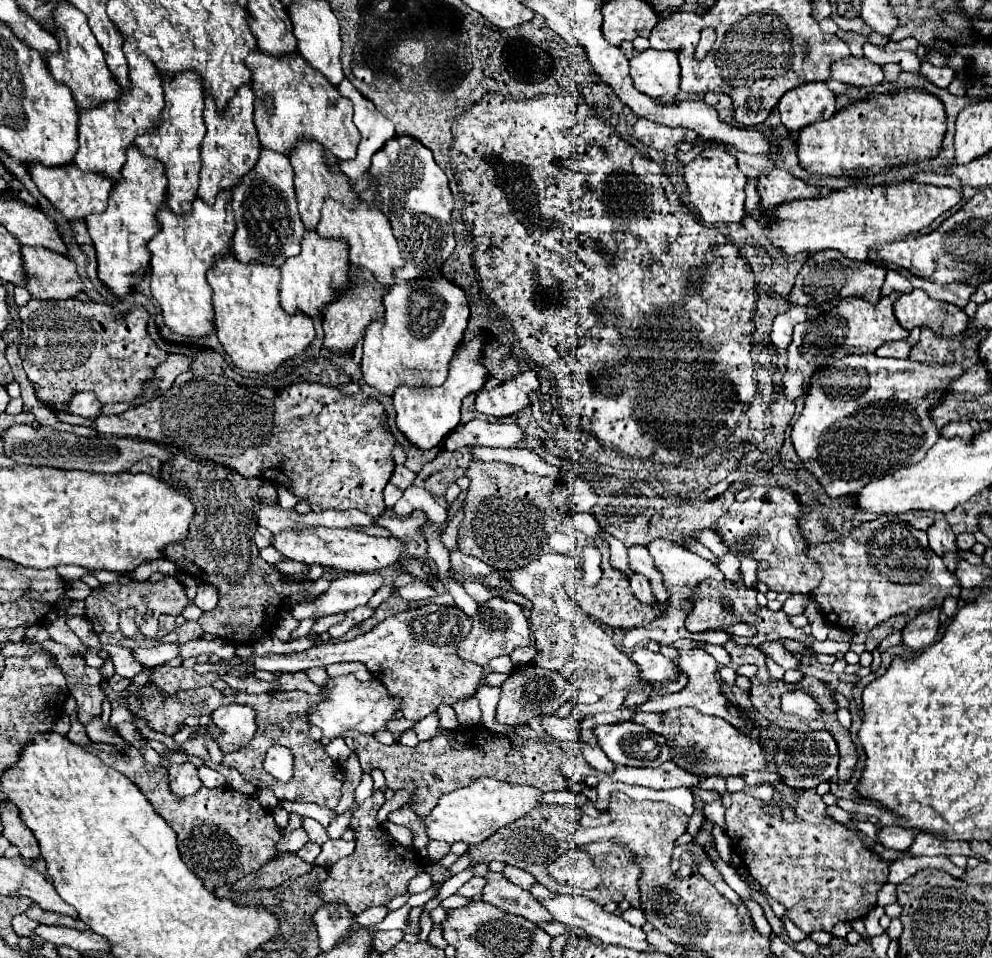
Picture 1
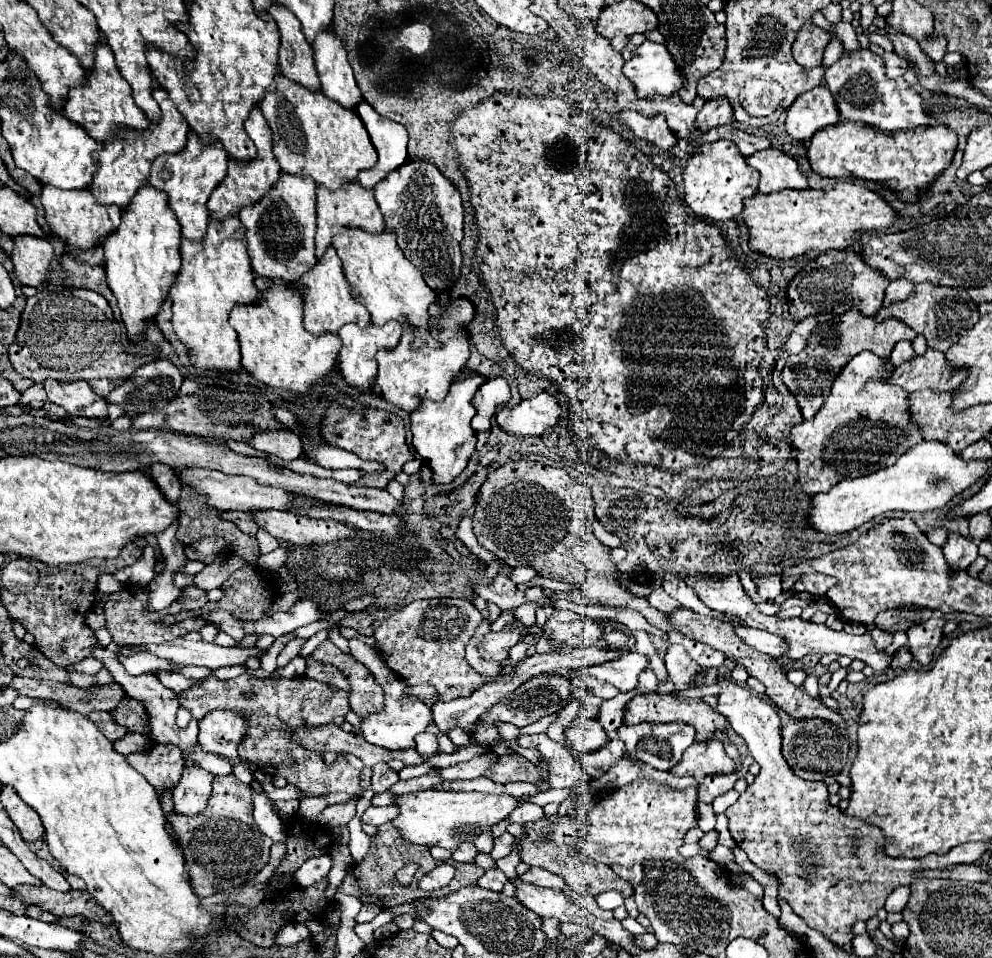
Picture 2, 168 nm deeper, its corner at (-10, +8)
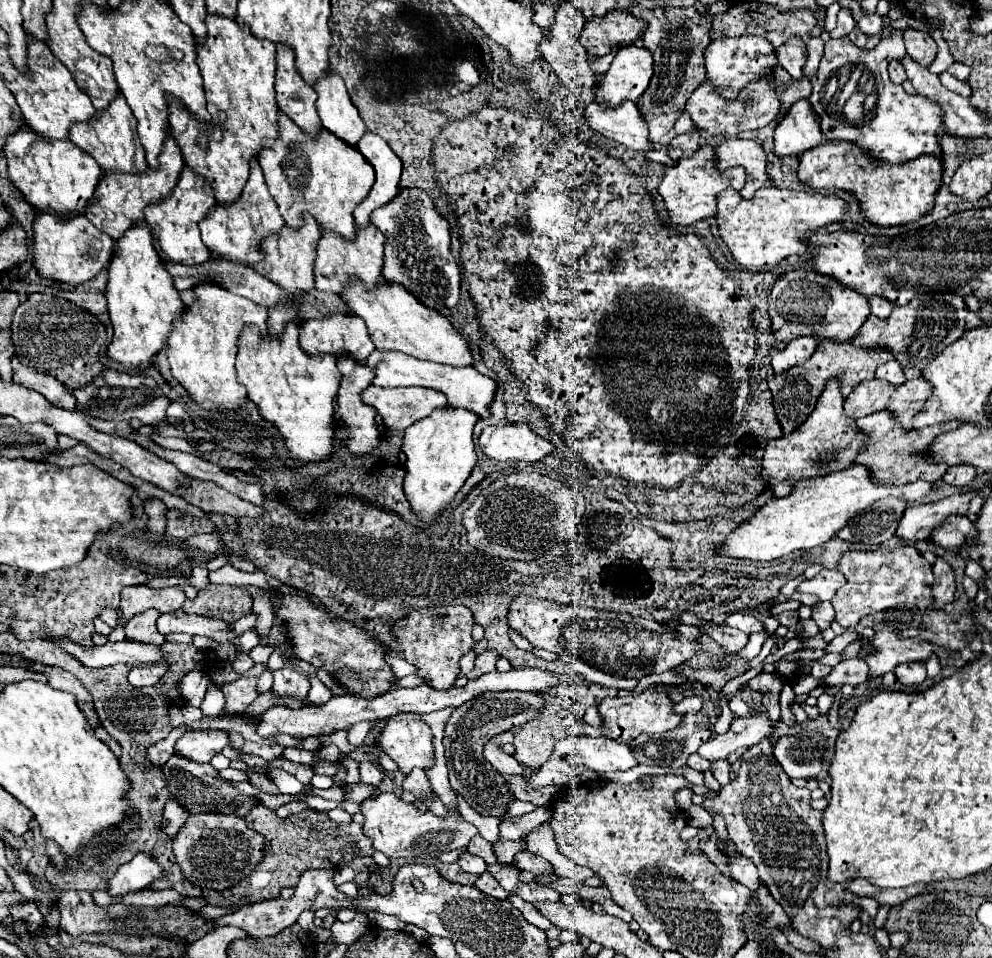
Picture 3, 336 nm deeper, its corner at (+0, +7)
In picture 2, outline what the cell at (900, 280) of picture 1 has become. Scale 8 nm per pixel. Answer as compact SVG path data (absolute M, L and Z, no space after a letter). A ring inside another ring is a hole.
M895 279L889 283L889 287L885 289L885 307L893 305L893 303L901 303L903 299L909 297L909 293L913 291L913 283L909 285L907 279Z

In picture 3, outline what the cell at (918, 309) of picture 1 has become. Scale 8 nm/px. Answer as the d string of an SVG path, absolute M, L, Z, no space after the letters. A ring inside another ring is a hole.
M949 292L921 294L905 306L893 306L889 318L869 316L861 326L859 334L851 342L861 348L885 346L895 352L895 358L899 360L901 368L923 370L927 364L933 362L933 356L937 356L937 352L943 352L953 340L963 336L967 314L969 308L963 296L949 294Z

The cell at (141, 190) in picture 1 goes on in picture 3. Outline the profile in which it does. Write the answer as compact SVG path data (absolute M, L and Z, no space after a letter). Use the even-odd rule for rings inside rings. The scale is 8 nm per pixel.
M137 220L113 246L113 258L107 266L107 310L113 324L113 342L107 356L129 368L145 368L167 342L171 320L175 320L185 304L179 298L173 278L167 272L163 258L153 246L153 228L145 220Z

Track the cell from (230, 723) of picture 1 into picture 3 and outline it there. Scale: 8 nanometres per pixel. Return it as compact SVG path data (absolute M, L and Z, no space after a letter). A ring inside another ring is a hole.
M191 730L177 740L175 752L179 756L185 756L197 762L209 762L227 744L229 740L225 730Z

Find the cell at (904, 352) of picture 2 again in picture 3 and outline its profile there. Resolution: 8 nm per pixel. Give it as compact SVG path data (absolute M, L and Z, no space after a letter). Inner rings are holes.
M889 360L889 362L881 364L877 368L875 376L877 378L883 378L883 380L887 380L891 384L903 384L905 382L905 374L903 374L903 370L901 370L901 366L899 366L897 360Z

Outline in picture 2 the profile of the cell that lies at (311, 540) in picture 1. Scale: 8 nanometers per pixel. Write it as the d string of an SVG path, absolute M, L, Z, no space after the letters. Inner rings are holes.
M253 511L251 513L257 527L269 531L275 539L293 543L293 545L311 545L311 543L331 543L335 539L345 539L355 535L353 527L347 527L339 521L321 521L307 519L289 511Z

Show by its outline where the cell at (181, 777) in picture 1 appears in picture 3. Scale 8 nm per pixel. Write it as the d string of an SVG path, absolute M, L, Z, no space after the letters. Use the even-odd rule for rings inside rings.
M169 798L163 810L163 830L173 838L177 834L177 830L185 824L185 820L189 818L189 810L185 810L181 804L177 804L177 800Z

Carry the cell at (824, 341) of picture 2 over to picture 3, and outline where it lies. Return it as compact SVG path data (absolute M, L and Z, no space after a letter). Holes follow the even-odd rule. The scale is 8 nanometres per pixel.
M827 338L819 340L817 350L813 352L813 356L807 362L797 364L795 368L789 368L783 374L775 374L769 380L769 388L775 394L773 406L775 406L777 420L783 428L783 432L789 434L807 420L807 416L815 408L815 402L817 402L819 392L823 390L827 378L831 378L831 376L841 378L843 394L847 396L859 382L873 380L879 364L883 364L885 360L893 360L893 358L895 358L895 352L889 352L887 348L855 348L851 342L837 342L837 340L827 340ZM821 344L825 348L821 348Z

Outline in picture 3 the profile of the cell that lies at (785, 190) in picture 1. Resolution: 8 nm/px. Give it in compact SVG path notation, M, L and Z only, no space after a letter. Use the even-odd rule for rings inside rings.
M727 138L717 146L717 162L723 170L733 166L743 166L747 170L747 184L739 192L745 200L753 198L759 188L771 186L771 180L767 176L767 154L757 140Z

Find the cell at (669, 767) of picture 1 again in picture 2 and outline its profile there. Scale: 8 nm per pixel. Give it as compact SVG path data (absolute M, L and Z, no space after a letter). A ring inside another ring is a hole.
M709 739L703 743L693 743L685 753L677 767L669 769L669 773L683 777L691 775L697 779L703 779L705 775L715 773L731 773L735 769L735 763L725 755L723 743L717 739Z

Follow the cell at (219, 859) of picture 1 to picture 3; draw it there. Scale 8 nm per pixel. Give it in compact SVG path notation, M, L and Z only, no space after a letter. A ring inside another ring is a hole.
M199 812L191 814L185 826L173 838L173 852L183 876L191 884L199 886L201 890L209 888L223 892L253 872L265 854L265 840L259 832L247 828L245 818L241 816Z

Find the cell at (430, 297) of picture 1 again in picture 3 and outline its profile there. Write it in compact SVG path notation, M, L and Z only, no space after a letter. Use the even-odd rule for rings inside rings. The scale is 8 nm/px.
M371 384L363 390L361 398L379 412L387 428L395 430L405 430L413 422L447 404L441 392L425 386L379 388Z

